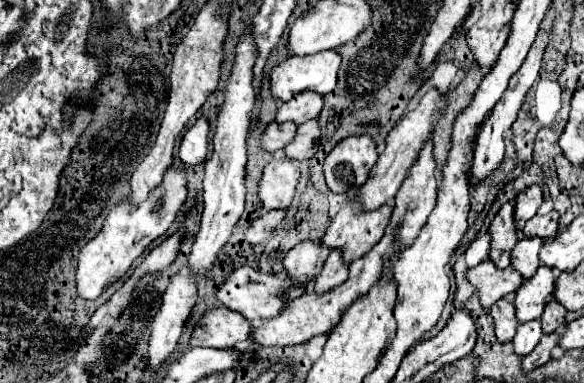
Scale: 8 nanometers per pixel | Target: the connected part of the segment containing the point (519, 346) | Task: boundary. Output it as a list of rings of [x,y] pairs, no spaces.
[[[529,321],[529,323],[521,323],[517,327],[517,333],[513,337],[513,347],[515,353],[519,357],[529,355],[529,351],[533,351],[533,347],[539,343],[543,331],[541,331],[541,323],[539,321]]]

